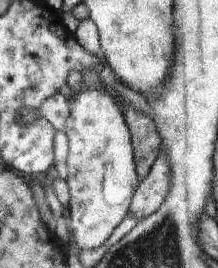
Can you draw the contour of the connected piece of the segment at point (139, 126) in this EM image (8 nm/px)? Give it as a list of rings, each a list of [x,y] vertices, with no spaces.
[[[125,101],[122,116],[131,134],[136,174],[141,182],[149,175],[151,166],[160,154],[162,139],[154,120],[128,106]]]

